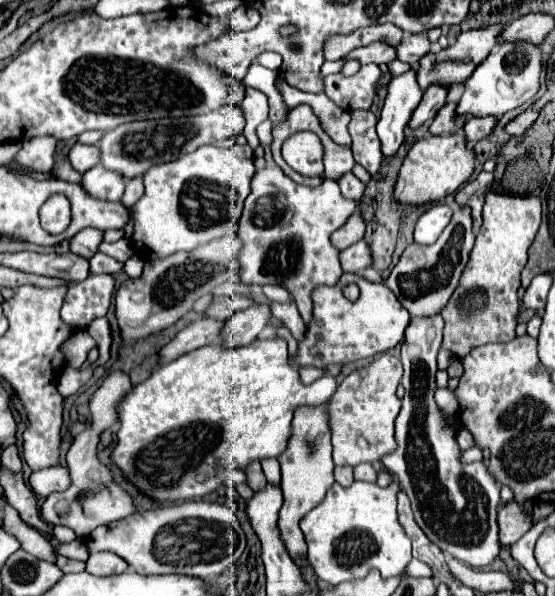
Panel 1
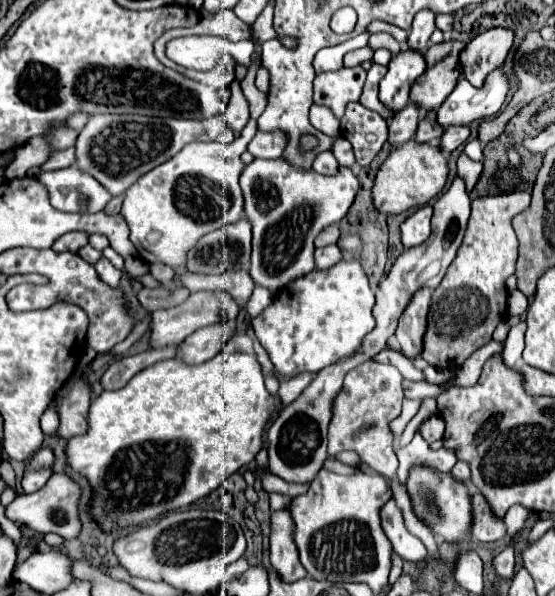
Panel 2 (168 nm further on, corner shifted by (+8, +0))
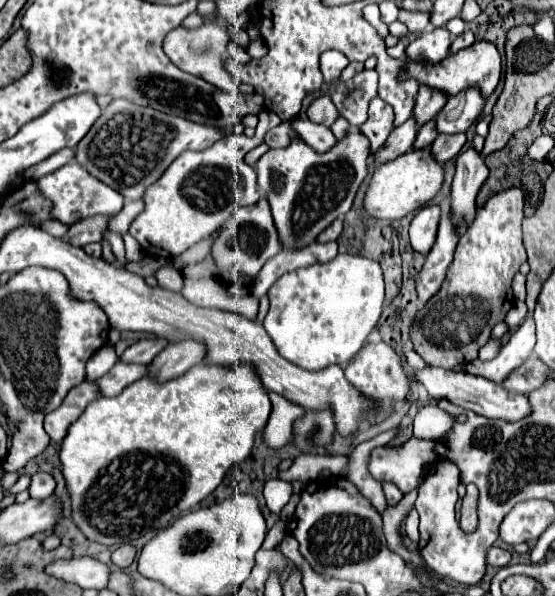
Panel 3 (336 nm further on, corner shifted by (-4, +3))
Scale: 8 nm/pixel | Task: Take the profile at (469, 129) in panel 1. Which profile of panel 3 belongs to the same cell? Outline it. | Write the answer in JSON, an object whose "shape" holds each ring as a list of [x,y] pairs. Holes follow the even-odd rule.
{"shape":[[[460,133],[460,135],[438,135],[436,141],[432,143],[432,155],[438,163],[446,163],[460,153],[464,143],[466,143],[464,133]]]}

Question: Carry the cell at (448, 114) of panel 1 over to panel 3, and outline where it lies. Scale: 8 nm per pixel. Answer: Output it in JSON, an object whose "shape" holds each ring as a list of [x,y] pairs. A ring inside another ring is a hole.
{"shape":[[[428,121],[420,127],[418,135],[416,135],[416,141],[414,141],[414,149],[426,149],[434,139],[436,139],[438,131],[436,131],[436,123],[434,121]]]}

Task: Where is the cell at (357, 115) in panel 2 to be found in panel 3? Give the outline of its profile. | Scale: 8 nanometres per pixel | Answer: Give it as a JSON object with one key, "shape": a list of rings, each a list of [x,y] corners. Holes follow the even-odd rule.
{"shape":[[[380,97],[372,99],[370,109],[368,109],[368,121],[364,125],[360,125],[360,131],[364,131],[364,135],[372,143],[372,151],[376,151],[378,147],[384,145],[384,141],[388,139],[388,135],[392,131],[392,121],[394,121],[392,107],[388,103],[384,103]]]}

